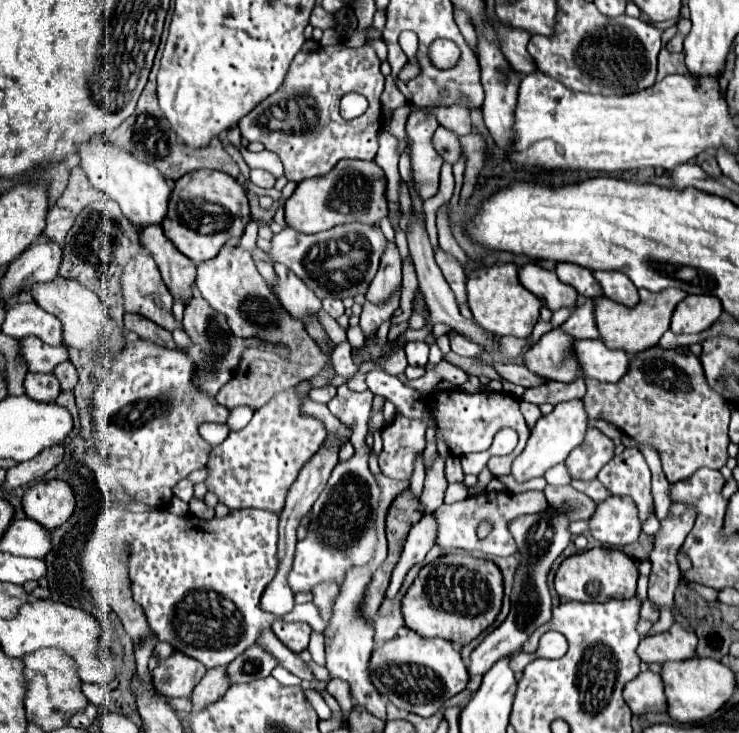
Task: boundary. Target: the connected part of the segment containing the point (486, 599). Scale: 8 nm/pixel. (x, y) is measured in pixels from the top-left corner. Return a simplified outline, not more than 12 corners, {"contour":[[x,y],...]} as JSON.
{"contour":[[446,554],[402,600],[422,638],[470,644],[500,614],[492,560]]}

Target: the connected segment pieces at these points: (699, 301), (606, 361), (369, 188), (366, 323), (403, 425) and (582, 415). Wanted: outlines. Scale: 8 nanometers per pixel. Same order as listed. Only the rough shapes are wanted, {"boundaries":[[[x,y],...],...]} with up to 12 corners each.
{"boundaries":[[[686,296],[672,314],[674,334],[700,334],[722,314],[716,296]],[[576,340],[584,376],[618,382],[632,356],[598,340]],[[376,162],[298,182],[286,224],[304,234],[388,216]],[[398,300],[390,308],[364,304],[360,328],[372,336],[382,322],[390,320]],[[398,416],[382,428],[384,476],[410,480],[426,448],[426,420]],[[582,400],[542,416],[512,462],[516,482],[544,476],[582,444]]]}

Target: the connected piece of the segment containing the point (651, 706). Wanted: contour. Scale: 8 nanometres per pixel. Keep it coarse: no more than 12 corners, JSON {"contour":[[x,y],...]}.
{"contour":[[640,672],[624,688],[632,714],[666,712],[664,682]]}

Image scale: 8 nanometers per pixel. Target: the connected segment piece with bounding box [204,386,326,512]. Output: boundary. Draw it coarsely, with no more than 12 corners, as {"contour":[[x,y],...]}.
{"contour":[[292,386],[212,446],[230,510],[284,508],[326,438]]}

